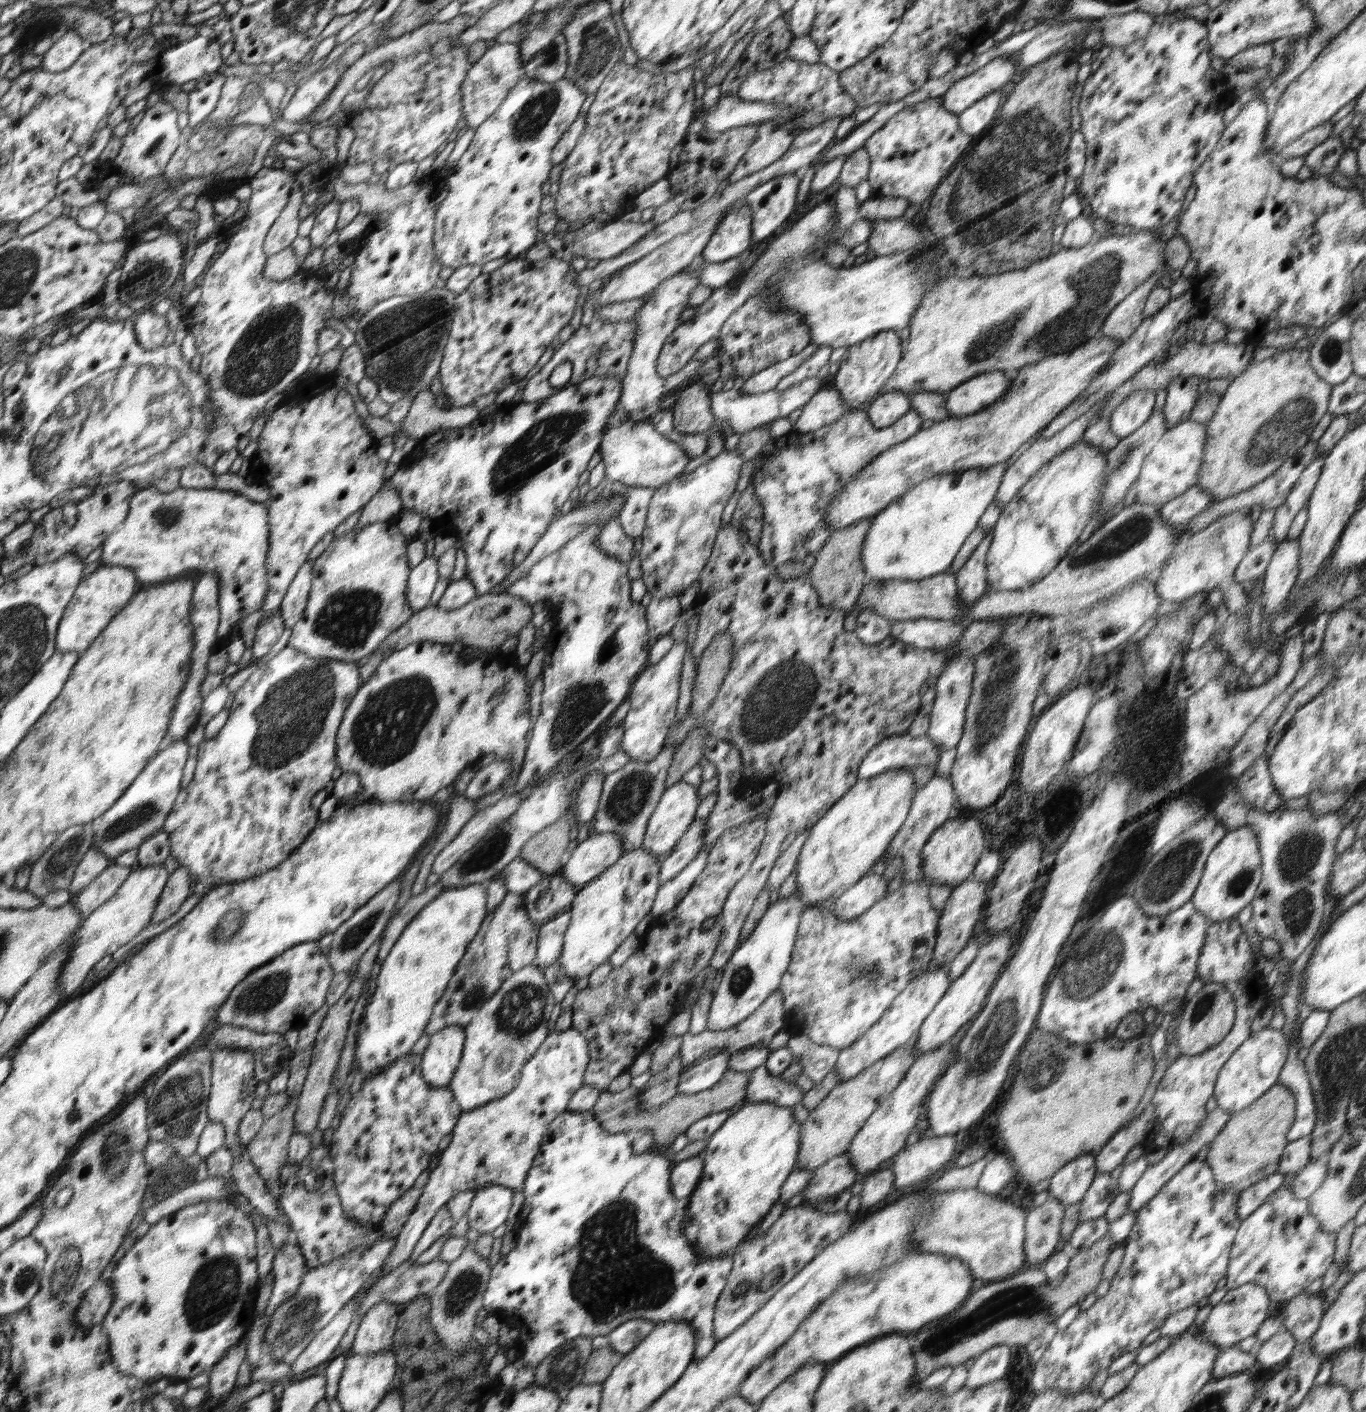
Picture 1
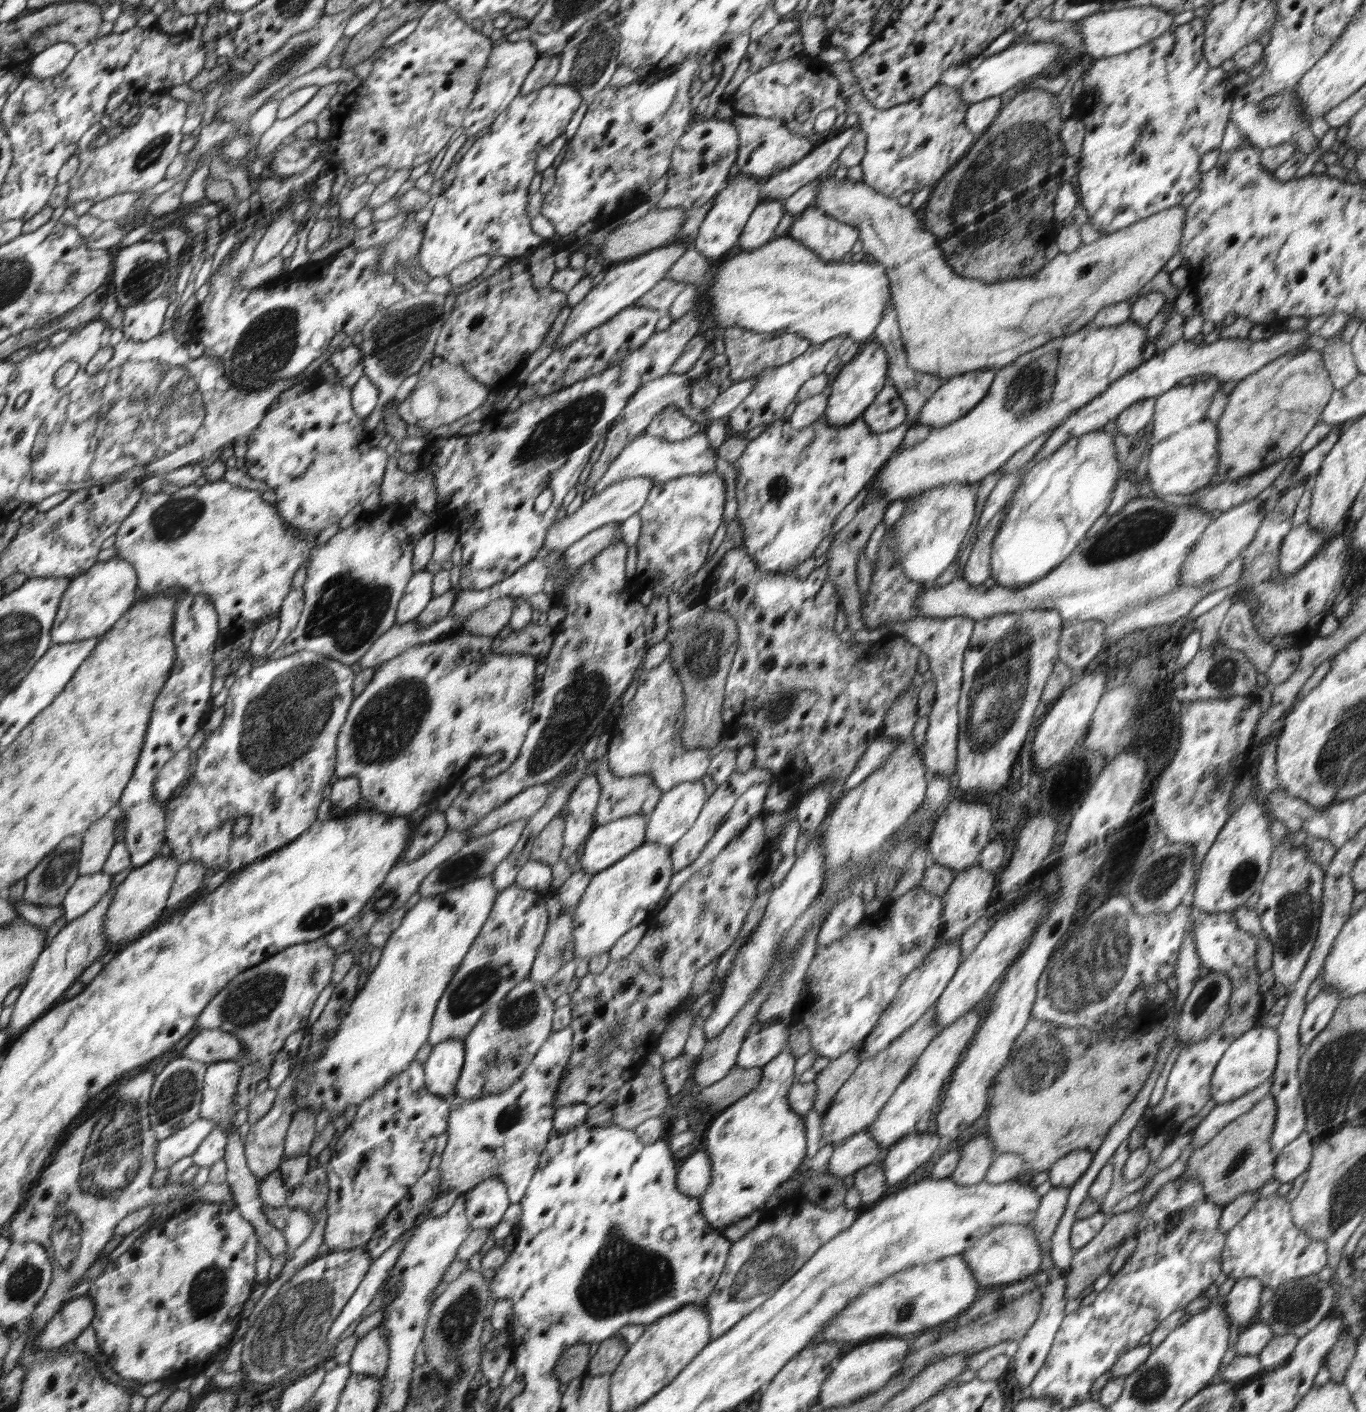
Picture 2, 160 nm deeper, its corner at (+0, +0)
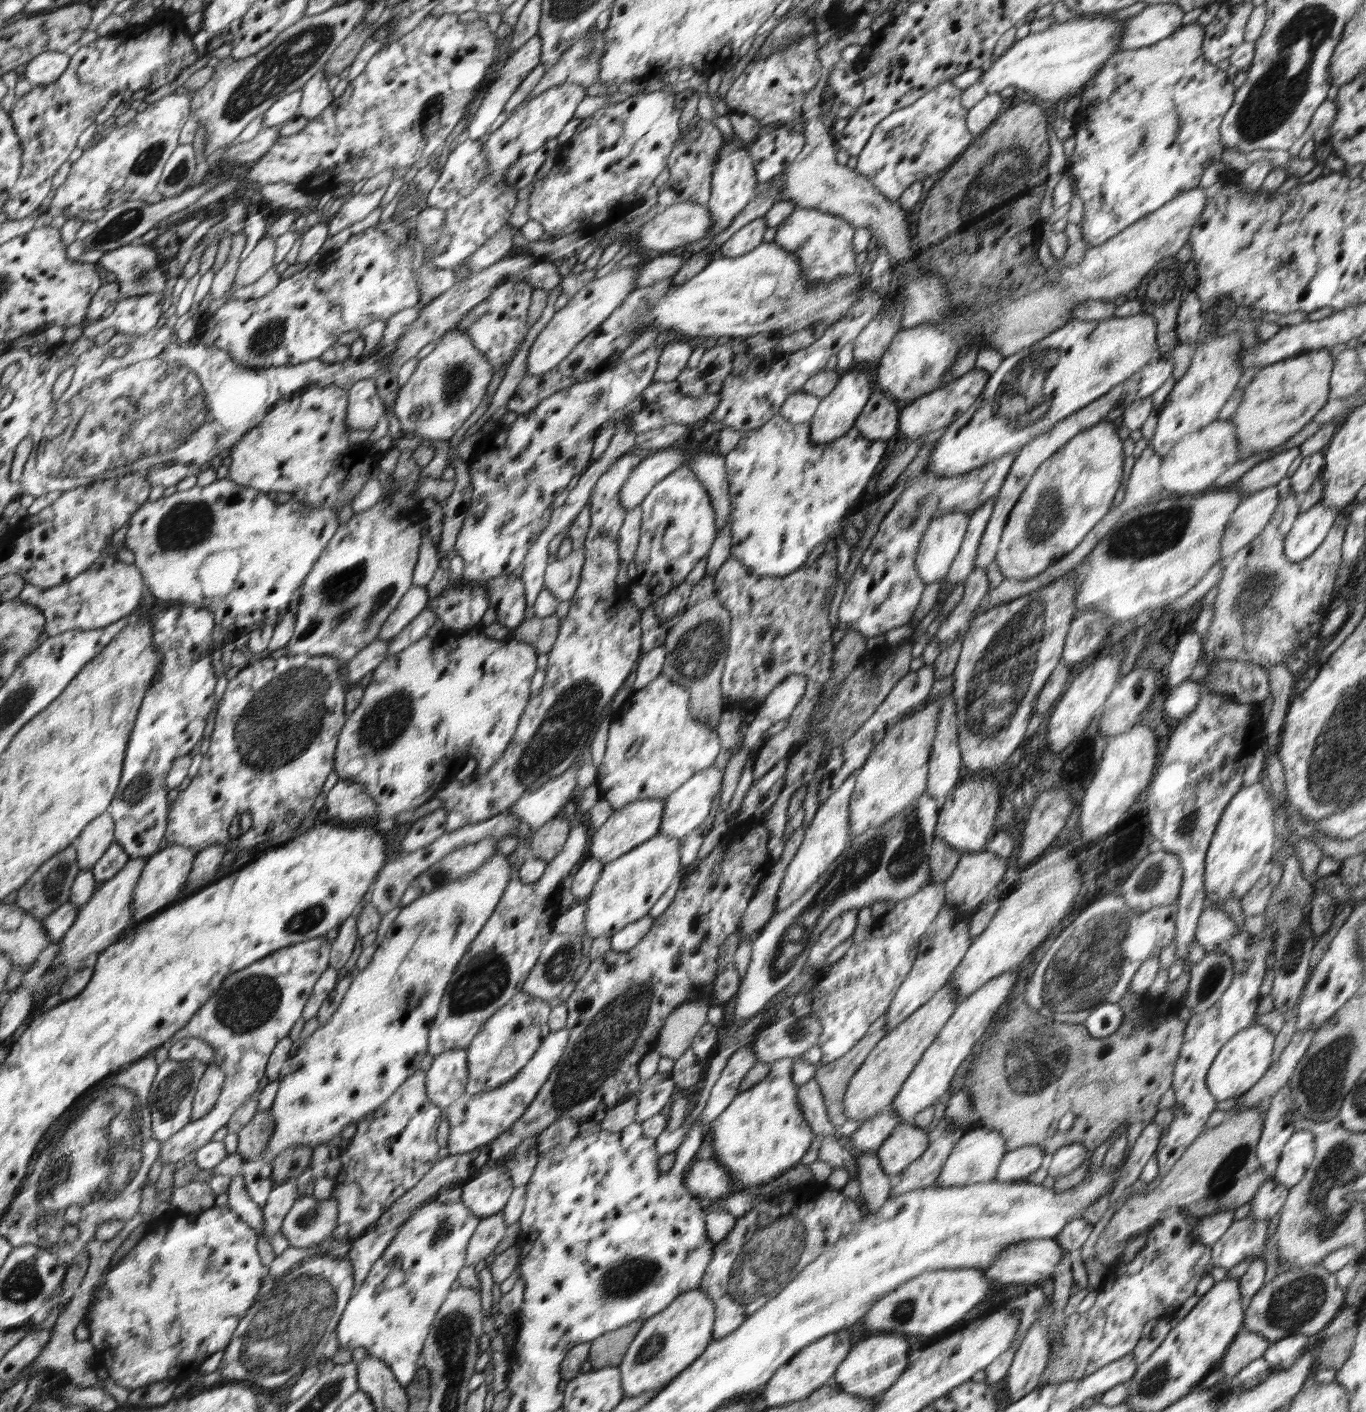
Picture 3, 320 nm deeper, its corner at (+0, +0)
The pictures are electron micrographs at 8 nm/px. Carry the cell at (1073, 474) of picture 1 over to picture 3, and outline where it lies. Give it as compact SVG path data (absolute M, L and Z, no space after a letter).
M1098 422L1083 429L1073 440L1044 461L1035 470L1014 508L1011 508L1001 534L995 562L1000 566L1004 578L1028 580L1044 572L1085 540L1085 536L1102 521L1112 507L1114 495L1121 485L1124 460L1123 441L1116 426L1113 423Z

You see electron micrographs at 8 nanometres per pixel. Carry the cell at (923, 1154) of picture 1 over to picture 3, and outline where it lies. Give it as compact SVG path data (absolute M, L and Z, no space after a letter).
M900 1123L875 1152L888 1176L899 1175L928 1148L932 1140L914 1123Z

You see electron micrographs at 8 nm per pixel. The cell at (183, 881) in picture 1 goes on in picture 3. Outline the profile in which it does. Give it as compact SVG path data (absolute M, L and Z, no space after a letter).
M214 843L197 854L188 882L185 884L187 891L182 892L182 898L196 893L214 879L225 853L225 845Z

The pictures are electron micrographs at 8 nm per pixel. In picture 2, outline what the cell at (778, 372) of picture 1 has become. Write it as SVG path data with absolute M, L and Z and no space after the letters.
M759 376L751 380L732 383L730 388L724 390L708 408L704 408L703 412L709 421L718 422L720 418L730 415L734 408L754 390L756 380L760 380Z

